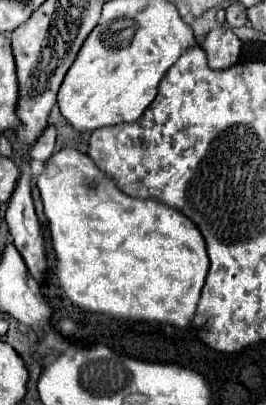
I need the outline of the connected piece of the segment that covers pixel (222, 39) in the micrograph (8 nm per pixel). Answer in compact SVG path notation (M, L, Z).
M229 27L213 29L201 47L207 53L211 69L227 69L235 65L241 53L241 41Z

